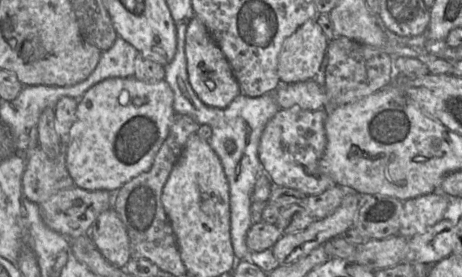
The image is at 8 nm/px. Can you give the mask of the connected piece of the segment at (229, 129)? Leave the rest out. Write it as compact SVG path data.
M183 23L179 29L179 39L174 58L165 67L164 80L173 91L173 108L175 114L187 115L200 125L209 125L212 135L207 140L219 157L229 184L230 194L230 236L236 257L244 258L250 255L246 245L246 235L253 224L250 207L252 193L257 177L264 173L258 156L258 146L261 134L268 121L277 113L275 93L270 92L259 97L238 95L226 108L215 108L204 104L192 89L187 73L187 61L184 51L187 25Z

